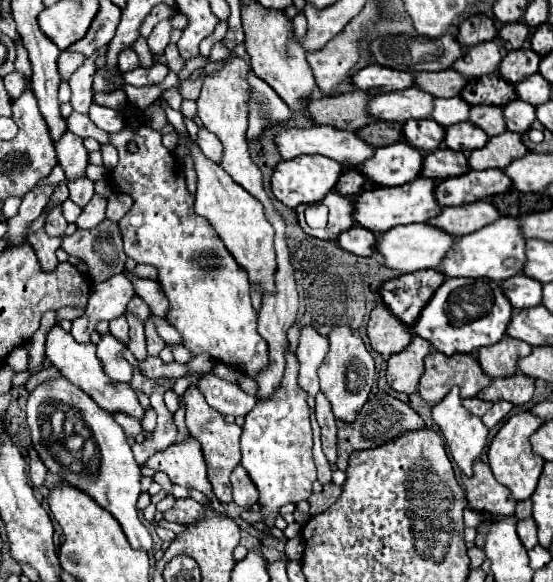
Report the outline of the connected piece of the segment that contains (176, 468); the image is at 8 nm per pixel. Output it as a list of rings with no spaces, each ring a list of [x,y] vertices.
[[[187,436],[183,442],[175,442],[169,448],[157,452],[153,458],[147,460],[147,466],[159,472],[165,472],[175,484],[181,484],[185,488],[191,486],[203,492],[217,512],[226,513],[223,504],[216,496],[213,496],[211,484],[207,480],[203,452],[195,438]]]

